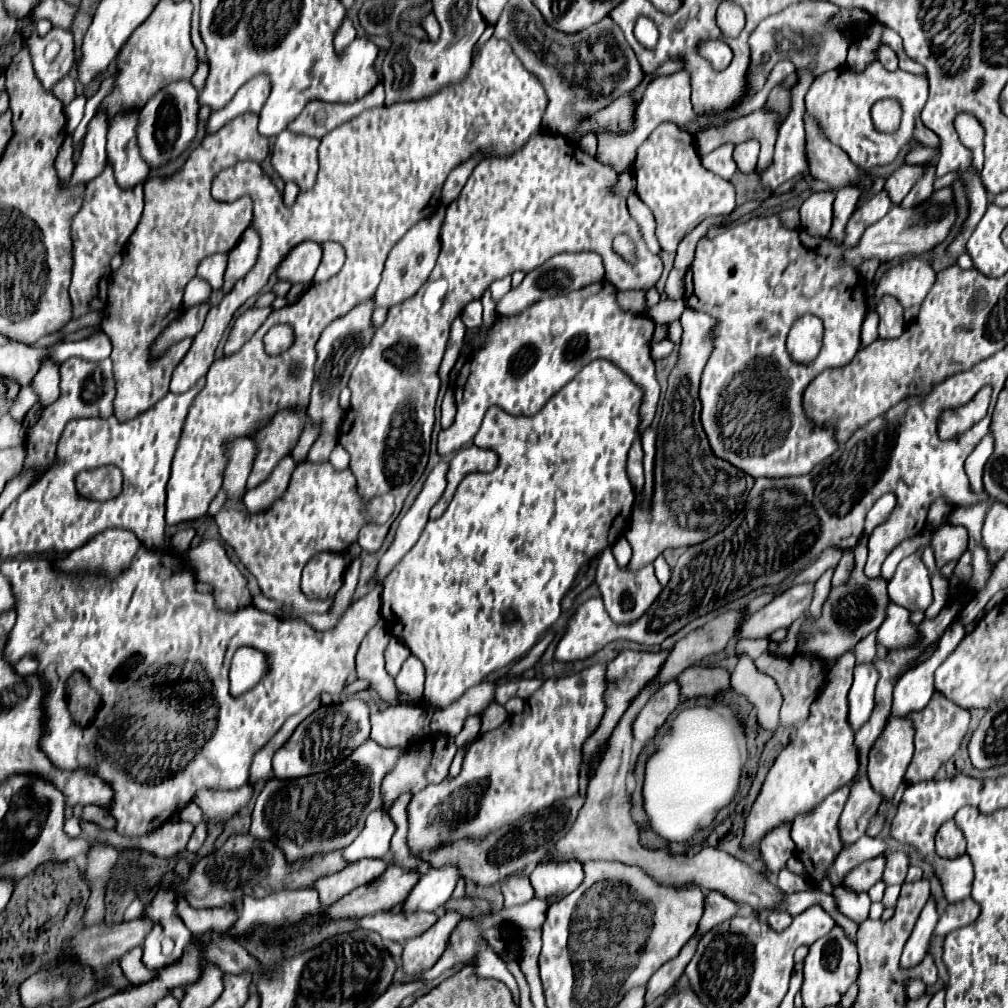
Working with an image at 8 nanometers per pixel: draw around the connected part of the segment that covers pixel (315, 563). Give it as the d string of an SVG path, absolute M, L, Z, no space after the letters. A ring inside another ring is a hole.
M319 552L303 568L301 590L311 600L327 600L341 588L347 560L337 552Z

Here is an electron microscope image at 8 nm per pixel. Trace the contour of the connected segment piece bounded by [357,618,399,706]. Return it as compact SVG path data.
M381 618L363 638L357 652L357 678L367 680L369 688L391 706L399 706L399 690L385 672L384 651L391 638L385 620Z

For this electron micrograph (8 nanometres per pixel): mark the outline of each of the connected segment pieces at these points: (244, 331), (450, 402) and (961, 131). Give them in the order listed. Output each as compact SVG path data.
M255 308L255 310L247 310L245 314L241 314L227 338L225 344L225 354L233 354L237 350L241 350L241 346L259 330L259 326L265 322L265 318L269 316L271 308Z
M447 391L441 405L441 426L447 429L454 421L457 407L454 398L454 391Z
M959 112L954 121L955 130L964 146L969 146L973 152L973 164L977 170L981 170L984 164L984 136L985 128L971 116L969 112Z

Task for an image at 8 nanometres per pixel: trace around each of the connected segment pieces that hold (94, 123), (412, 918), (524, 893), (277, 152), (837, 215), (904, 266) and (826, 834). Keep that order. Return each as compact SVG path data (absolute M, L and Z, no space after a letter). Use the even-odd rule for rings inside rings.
M95 112L93 120L87 126L87 134L83 138L83 150L79 156L79 162L75 166L75 172L71 180L67 182L69 188L73 188L79 182L93 180L101 174L107 154L105 154L105 134L107 134L107 120L103 120L103 112Z
M379 912L375 916L359 918L357 922L367 930L379 932L383 940L405 942L429 930L437 922L437 916L433 912L413 912L413 914Z
M511 878L509 882L503 884L501 890L505 896L505 908L509 908L511 904L517 904L517 900L521 900L521 904L523 904L533 898L533 888L529 884L529 878Z
M283 130L275 140L271 164L283 182L295 182L301 192L307 192L315 186L319 172L317 148L319 140L313 136Z
M847 186L847 188L841 188L837 190L835 194L835 204L833 204L833 226L831 226L831 232L827 234L827 238L835 240L835 242L843 242L843 232L845 232L845 224L849 220L849 216L853 214L855 210L855 204L857 204L857 198L859 198L861 190L855 188L855 186Z
M919 258L905 260L890 268L885 278L877 284L875 296L869 298L867 314L875 312L875 304L884 295L897 298L905 310L911 306L919 306L931 290L933 282L935 282L935 270L931 268L929 262Z
M843 786L839 790L835 790L833 794L829 794L815 810L811 810L809 814L801 814L793 820L791 824L791 838L797 846L797 858L805 864L809 878L813 884L821 882L825 878L825 870L827 866L835 860L835 856L841 852L843 844L839 840L839 830L837 830L837 822L839 816L845 808L845 802L849 798L849 786Z

